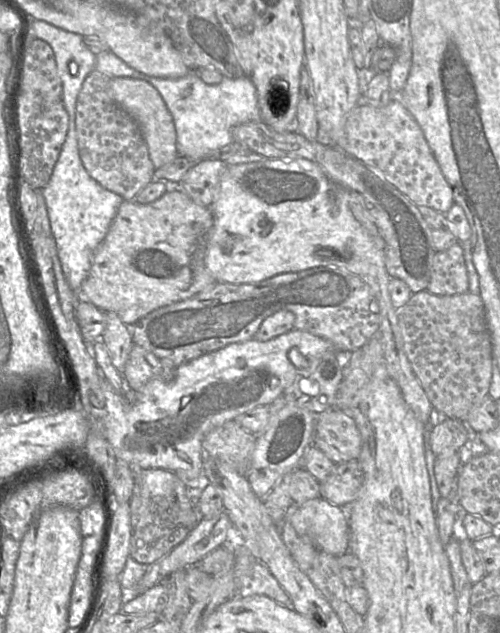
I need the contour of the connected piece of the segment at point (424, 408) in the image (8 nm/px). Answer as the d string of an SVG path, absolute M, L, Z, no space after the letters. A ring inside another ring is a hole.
M266 159L260 162L228 165L221 177L215 200L207 208L213 215L214 223L209 233L204 261L216 282L258 283L279 274L323 266L346 269L366 282L379 306L381 323L378 336L383 344L387 371L397 383L405 402L417 419L426 426L431 424L433 406L404 351L397 309L391 301L391 277L386 268L383 250L354 217L349 207L347 190L330 180L319 166L308 160Z

